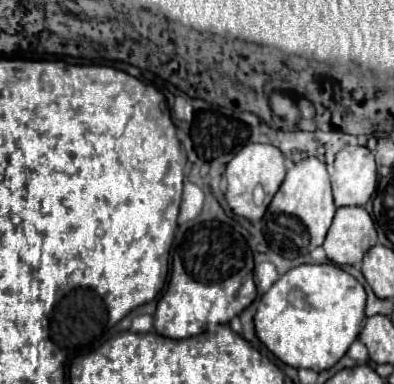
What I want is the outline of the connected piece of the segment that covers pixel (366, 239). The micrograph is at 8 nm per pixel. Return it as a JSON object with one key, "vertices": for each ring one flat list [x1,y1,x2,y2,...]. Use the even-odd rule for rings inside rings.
{"vertices":[[338,208,328,230,324,250,334,264,362,262,364,254,376,246,376,228,364,208]]}

